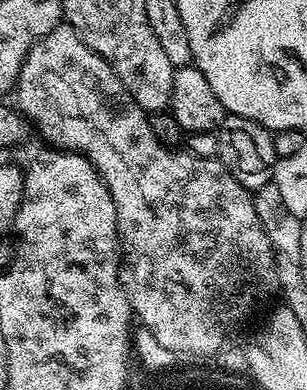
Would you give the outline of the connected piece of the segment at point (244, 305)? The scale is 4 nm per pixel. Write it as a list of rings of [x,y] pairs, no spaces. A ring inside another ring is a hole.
[[[61,22],[52,32],[45,34],[31,47],[19,71],[18,92],[18,111],[30,121],[34,131],[36,128],[51,143],[48,145],[52,149],[77,152],[80,156],[86,156],[87,161],[94,166],[99,177],[105,182],[117,214],[121,260],[125,265],[121,272],[121,279],[123,287],[127,290],[132,313],[137,317],[138,323],[147,328],[153,338],[171,353],[184,352],[187,356],[211,356],[214,352],[222,353],[228,347],[227,339],[254,314],[255,307],[279,292],[279,271],[273,258],[273,246],[269,242],[269,234],[265,234],[261,226],[261,218],[257,218],[254,195],[248,188],[241,186],[241,182],[237,182],[233,174],[229,174],[229,170],[218,158],[195,156],[188,150],[172,150],[162,144],[150,129],[148,113],[144,112],[141,106],[137,106],[135,99],[127,93],[117,74],[113,74],[109,62],[105,62],[105,58],[89,50],[89,46],[85,46],[77,30],[73,30],[66,22]]]

